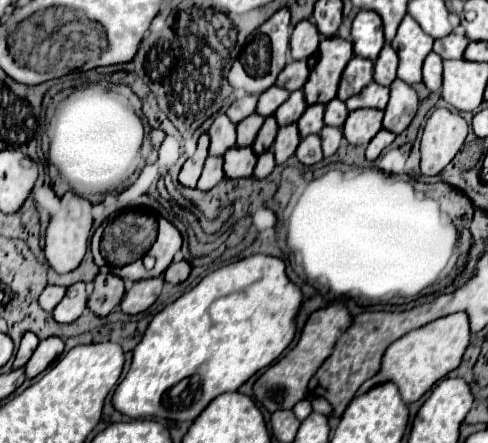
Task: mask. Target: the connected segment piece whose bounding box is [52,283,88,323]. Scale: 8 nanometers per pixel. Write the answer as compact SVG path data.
M82 283L80 287L74 289L74 293L68 293L68 297L64 297L54 307L54 311L52 311L54 319L58 323L72 323L72 321L76 321L80 317L80 313L86 309L86 299L88 299L88 293L86 293L86 285Z

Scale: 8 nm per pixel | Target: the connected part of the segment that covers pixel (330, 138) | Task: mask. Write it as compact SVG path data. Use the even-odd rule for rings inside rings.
M322 127L322 131L318 133L322 139L322 151L324 157L330 157L336 153L340 139L342 139L342 129L340 127Z

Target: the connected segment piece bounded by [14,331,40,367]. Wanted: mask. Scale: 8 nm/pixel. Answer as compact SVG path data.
M30 331L22 337L20 347L18 347L18 351L16 351L16 357L14 357L14 367L24 367L24 365L26 365L28 357L34 353L38 341L40 341L40 339L38 339L34 333L30 333Z

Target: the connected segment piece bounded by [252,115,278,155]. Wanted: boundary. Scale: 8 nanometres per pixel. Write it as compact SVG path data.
M270 115L268 119L264 119L264 125L260 127L258 135L256 135L256 143L252 143L252 149L256 155L264 153L270 149L270 145L274 143L274 137L276 137L276 131L278 131L278 123L276 119Z

